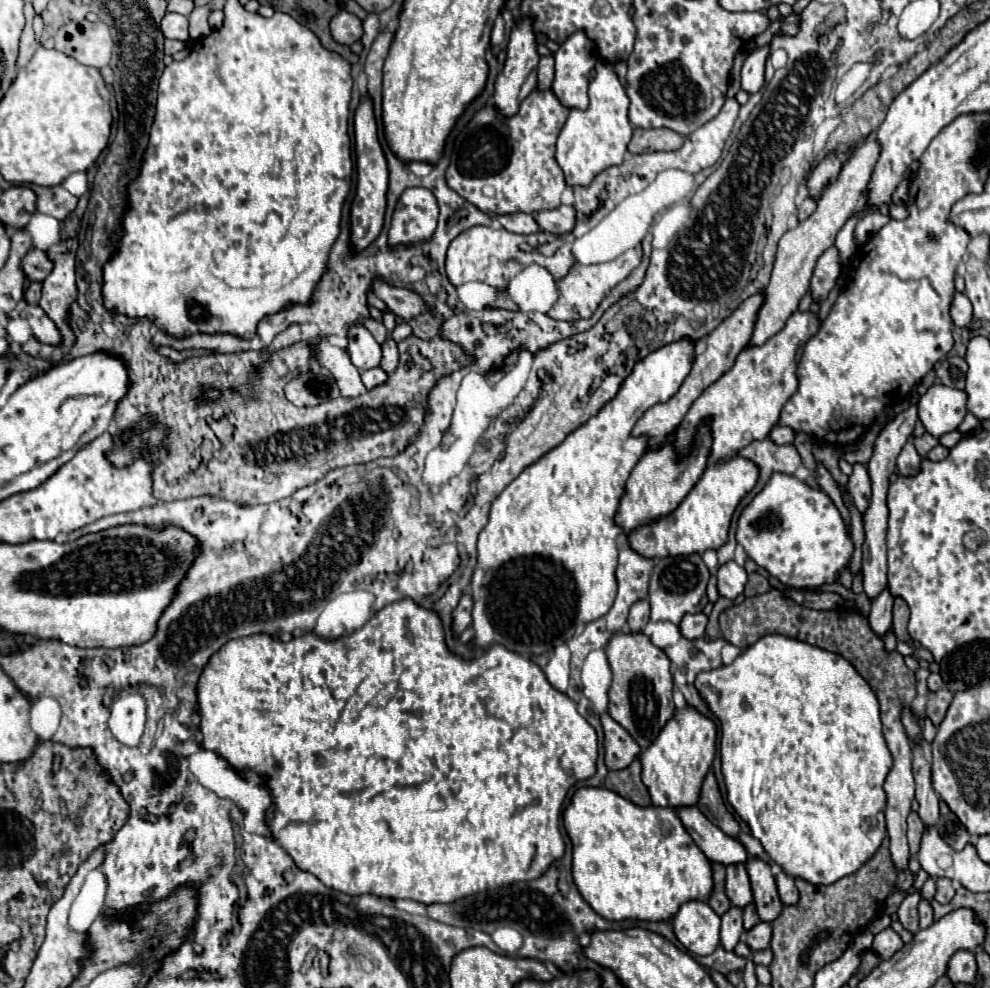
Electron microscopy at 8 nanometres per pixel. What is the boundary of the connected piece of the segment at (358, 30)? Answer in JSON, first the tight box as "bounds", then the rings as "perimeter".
{"bounds":[330,11,362,45],"perimeter":[[[340,11],[330,21],[330,35],[342,45],[352,45],[362,37],[362,21],[348,11]]]}

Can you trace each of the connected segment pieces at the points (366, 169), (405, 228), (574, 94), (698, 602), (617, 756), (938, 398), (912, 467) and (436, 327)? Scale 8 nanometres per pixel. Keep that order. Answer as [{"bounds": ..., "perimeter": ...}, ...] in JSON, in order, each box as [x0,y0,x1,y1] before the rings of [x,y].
[{"bounds":[352,95,388,251],"perimeter":[[[366,95],[356,109],[354,117],[354,135],[356,135],[356,165],[358,165],[358,185],[356,185],[356,197],[352,201],[352,245],[356,251],[368,247],[384,225],[384,213],[386,213],[386,191],[388,191],[388,161],[384,157],[384,151],[378,141],[378,125],[374,117],[372,99]]]},{"bounds":[388,187,438,245],"perimeter":[[[410,187],[402,193],[392,227],[388,231],[388,245],[418,245],[418,241],[430,241],[438,227],[438,201],[430,189]]]},{"bounds":[552,31,596,109],"perimeter":[[[584,31],[570,35],[554,53],[556,77],[552,91],[568,109],[588,107],[588,83],[596,65],[596,49]]]},{"bounds":[650,555,710,623],"perimeter":[[[686,555],[686,557],[664,557],[654,559],[654,571],[650,577],[650,619],[652,621],[672,621],[680,623],[686,613],[698,613],[706,605],[706,583],[710,571],[704,565],[700,555]]]},{"bounds":[602,713,640,771],"perimeter":[[[602,713],[602,727],[604,727],[604,751],[606,751],[606,767],[610,771],[626,769],[638,755],[640,747],[638,743],[618,725],[608,713]]]},{"bounds":[918,385,966,439],"perimeter":[[[932,385],[918,401],[918,419],[924,429],[940,439],[956,431],[966,415],[966,393],[946,385]]]},{"bounds":[898,441,922,477],"perimeter":[[[908,441],[908,443],[904,445],[904,449],[900,451],[900,455],[898,455],[898,471],[900,471],[902,475],[906,475],[906,477],[916,475],[918,469],[920,469],[920,461],[922,461],[922,457],[918,455],[914,443]]]},{"bounds":[408,313,442,339],"perimeter":[[[424,313],[424,315],[418,315],[418,317],[408,321],[408,325],[412,327],[412,333],[420,339],[438,337],[440,335],[440,323],[442,323],[442,319],[432,315],[432,313]]]}]

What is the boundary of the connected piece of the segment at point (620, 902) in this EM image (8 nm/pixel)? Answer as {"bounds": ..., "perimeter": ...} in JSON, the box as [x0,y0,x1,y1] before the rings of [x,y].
{"bounds":[564,787,712,921],"perimeter":[[[582,787],[564,811],[564,827],[574,851],[574,883],[588,905],[610,921],[670,921],[686,901],[706,901],[712,893],[712,863],[694,845],[674,809],[638,807],[604,787]]]}

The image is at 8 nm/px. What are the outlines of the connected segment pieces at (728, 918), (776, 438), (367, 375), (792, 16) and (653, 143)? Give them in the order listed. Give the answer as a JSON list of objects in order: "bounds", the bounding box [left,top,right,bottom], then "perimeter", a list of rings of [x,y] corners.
[{"bounds":[720,907,742,951],"perimeter":[[[732,907],[728,913],[722,915],[722,929],[720,929],[720,945],[726,951],[734,951],[742,937],[742,909]]]},{"bounds":[770,425,796,445],"perimeter":[[[776,425],[776,427],[772,429],[772,433],[770,433],[770,439],[772,439],[774,443],[778,443],[778,445],[792,443],[794,437],[796,437],[796,433],[794,433],[794,429],[790,429],[788,425]]]},{"bounds":[360,367,388,389],"perimeter":[[[374,367],[374,369],[366,369],[366,371],[362,371],[360,377],[362,377],[362,383],[366,385],[366,389],[372,389],[372,387],[384,383],[388,375],[386,375],[380,367]]]},{"bounds":[778,3,800,37],"perimeter":[[[788,3],[778,5],[778,9],[780,9],[780,21],[782,21],[780,33],[794,37],[794,33],[798,33],[798,29],[800,29],[800,15],[794,13],[792,5],[788,5]]]},{"bounds":[628,129,684,153],"perimeter":[[[634,129],[632,141],[628,145],[630,153],[646,153],[646,151],[676,151],[684,143],[682,135],[672,129]]]}]

